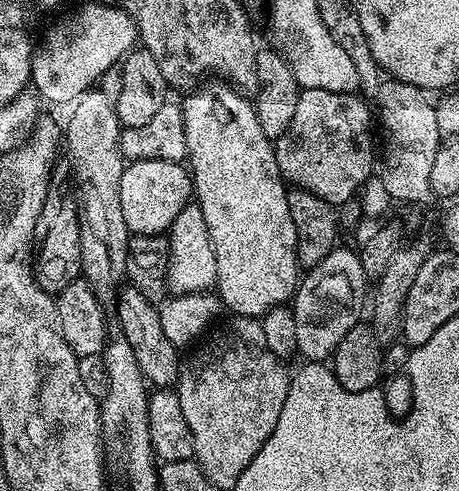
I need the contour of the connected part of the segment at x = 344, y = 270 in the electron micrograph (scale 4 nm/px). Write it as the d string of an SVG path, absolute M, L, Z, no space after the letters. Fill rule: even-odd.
M344 246L334 248L323 262L319 262L314 268L308 269L300 277L297 291L291 302L293 313L295 314L295 335L298 336L296 348L298 355L309 362L325 362L333 355L333 351L343 342L347 335L347 330L351 330L362 319L363 305L367 300L367 281L363 274L360 255L356 251L348 252Z

